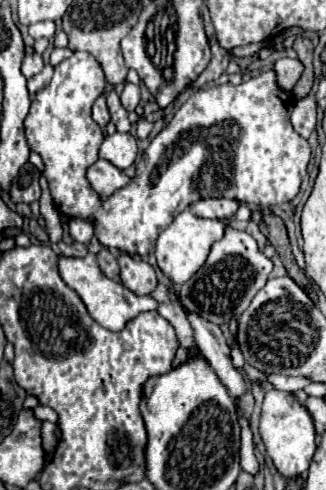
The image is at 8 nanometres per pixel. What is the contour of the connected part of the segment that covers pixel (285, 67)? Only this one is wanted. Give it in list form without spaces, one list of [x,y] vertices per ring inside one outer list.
[[[280,58],[280,60],[274,64],[274,70],[276,70],[276,74],[278,74],[278,84],[280,84],[280,88],[284,88],[286,92],[290,92],[292,86],[300,80],[304,66],[302,66],[300,60]]]

